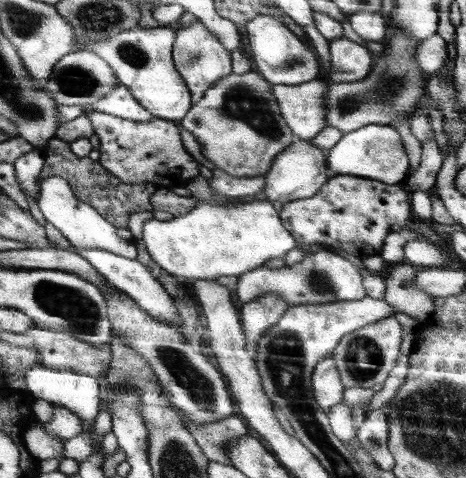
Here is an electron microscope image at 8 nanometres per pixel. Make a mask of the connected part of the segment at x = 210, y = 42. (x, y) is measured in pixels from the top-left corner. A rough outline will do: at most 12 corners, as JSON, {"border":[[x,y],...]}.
{"border":[[200,21],[179,29],[175,69],[193,103],[232,74],[231,51]]}

